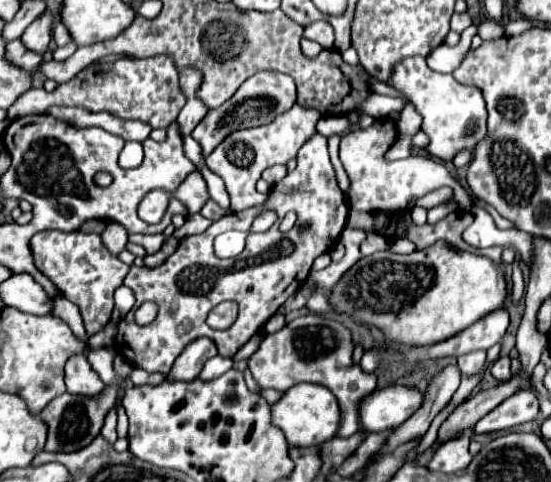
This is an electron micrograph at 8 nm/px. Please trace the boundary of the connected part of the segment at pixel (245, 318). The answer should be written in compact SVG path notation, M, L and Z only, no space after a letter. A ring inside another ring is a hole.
M322 134L312 136L312 140L300 148L296 170L272 188L266 210L274 210L278 214L278 220L266 232L250 232L254 218L264 210L248 208L244 212L234 212L220 218L202 234L182 238L176 252L162 266L132 266L124 278L124 284L136 292L136 304L118 324L116 350L126 356L126 360L132 360L132 364L138 368L162 374L168 374L186 344L200 336L218 342L220 356L232 358L274 316L274 312L290 296L294 296L294 292L306 280L314 258L332 248L348 218L344 192L338 188L334 168L330 164L328 140ZM290 210L298 214L298 228L284 234L278 230L278 226ZM302 222L310 222L306 232L298 232ZM226 230L248 232L244 252L230 260L218 258L212 246L214 238ZM146 300L154 300L158 304L158 316L152 324L138 326L134 322L134 312ZM224 300L238 302L240 312L228 330L214 330L206 324L206 318L210 310Z

